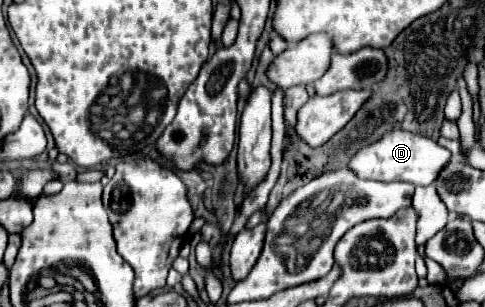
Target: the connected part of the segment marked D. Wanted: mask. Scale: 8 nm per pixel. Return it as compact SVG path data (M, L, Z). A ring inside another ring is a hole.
M391 130L383 140L371 144L371 148L363 148L351 158L349 168L365 176L367 180L379 182L409 182L413 186L429 186L439 178L439 172L451 162L451 152L439 146L435 140L425 138L421 134L413 134L407 130Z

